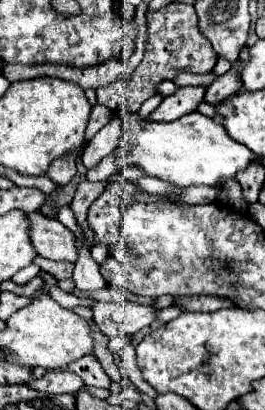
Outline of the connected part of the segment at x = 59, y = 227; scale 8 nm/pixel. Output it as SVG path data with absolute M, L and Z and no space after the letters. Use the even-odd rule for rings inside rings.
M40 211L28 215L28 237L36 253L44 259L74 263L78 257L74 235L60 221L44 217Z

